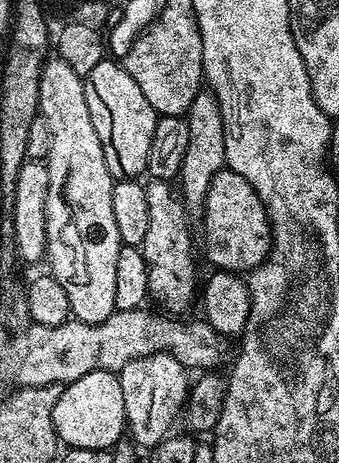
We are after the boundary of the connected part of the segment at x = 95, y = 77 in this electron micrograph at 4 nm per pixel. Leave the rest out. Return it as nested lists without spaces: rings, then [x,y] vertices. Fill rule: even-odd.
[[[105,58],[90,70],[84,80],[84,89],[90,119],[94,121],[98,142],[102,142],[102,154],[112,177],[122,180],[143,177],[148,167],[146,154],[150,154],[150,138],[154,138],[158,113],[150,102],[146,102],[146,94],[138,90],[138,82],[126,74],[123,63],[116,61],[115,64],[112,58]]]

